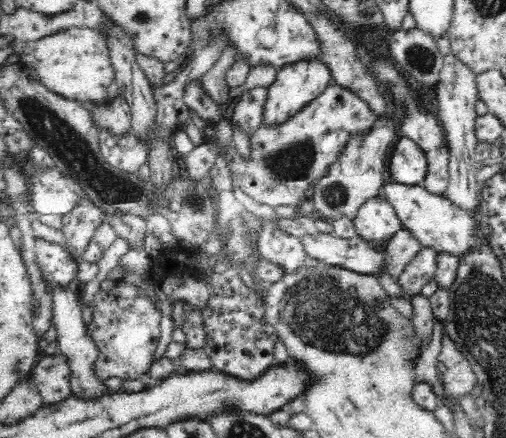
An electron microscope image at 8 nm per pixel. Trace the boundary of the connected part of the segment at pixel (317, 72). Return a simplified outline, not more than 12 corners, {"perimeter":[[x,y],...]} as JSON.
{"perimeter":[[318,56],[286,64],[268,86],[264,125],[282,125],[332,84]]}

